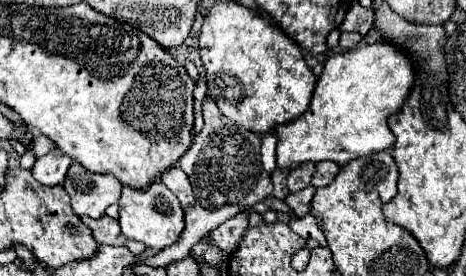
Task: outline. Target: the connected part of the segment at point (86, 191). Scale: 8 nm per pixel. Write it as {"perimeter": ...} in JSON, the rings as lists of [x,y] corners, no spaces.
{"perimeter":[[[73,162],[63,188],[71,196],[71,208],[77,216],[101,218],[107,206],[117,204],[123,184],[113,174],[93,174]]]}

